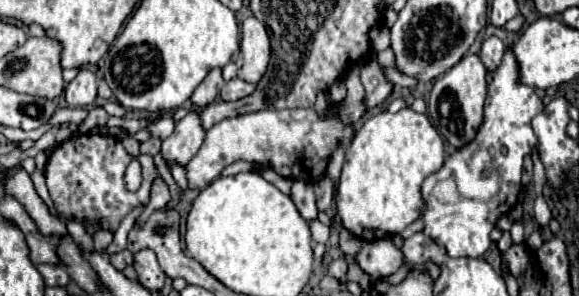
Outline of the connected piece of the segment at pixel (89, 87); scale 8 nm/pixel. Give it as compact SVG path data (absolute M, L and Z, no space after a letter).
M81 69L77 73L77 77L65 85L65 101L71 107L77 109L85 109L87 105L91 105L97 97L97 79L95 73L89 69Z

